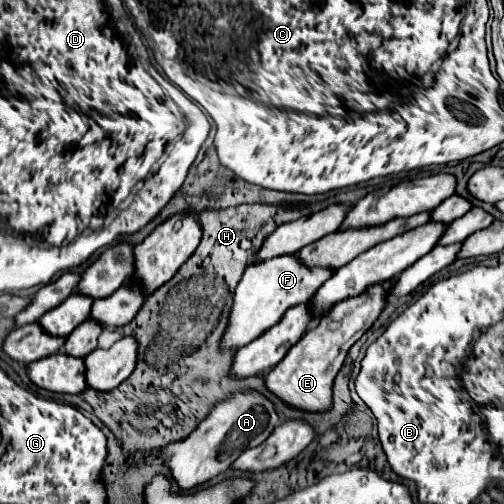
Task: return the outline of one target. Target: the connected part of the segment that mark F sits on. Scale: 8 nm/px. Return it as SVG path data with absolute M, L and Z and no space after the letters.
M284 254L280 258L270 258L268 262L258 262L246 268L238 288L234 290L234 306L230 312L230 326L224 334L222 348L242 348L260 334L264 334L268 328L280 322L284 312L290 306L308 302L312 294L334 274L336 270L328 270L326 266L304 266L300 258L294 258L294 254Z

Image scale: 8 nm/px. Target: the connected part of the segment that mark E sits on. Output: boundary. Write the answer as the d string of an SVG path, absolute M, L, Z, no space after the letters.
M392 280L384 282L384 286L372 286L372 290L364 290L360 298L348 298L348 302L338 302L332 306L332 310L328 310L328 318L318 318L316 324L300 338L300 342L288 350L286 358L266 376L268 390L294 408L308 412L328 410L332 406L332 382L340 372L350 346L360 340L362 334L378 320L388 304L388 294L394 284L396 282Z

